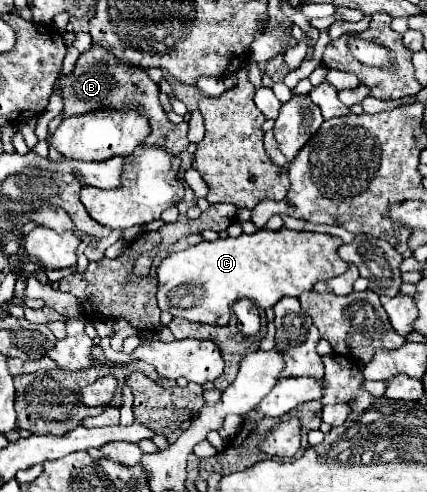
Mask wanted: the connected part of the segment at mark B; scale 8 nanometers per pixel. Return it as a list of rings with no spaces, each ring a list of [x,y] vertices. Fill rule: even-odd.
[[[92,42],[92,46],[84,54],[80,54],[74,70],[70,74],[62,74],[56,86],[60,88],[60,94],[64,100],[64,108],[60,112],[62,118],[80,116],[96,110],[138,110],[138,114],[148,118],[152,128],[152,132],[142,142],[144,146],[164,148],[170,154],[180,154],[188,146],[188,138],[186,138],[188,122],[172,124],[168,120],[158,100],[158,94],[160,94],[158,84],[154,84],[154,80],[144,72],[144,68],[118,62],[118,58],[110,50],[102,48],[100,44]]]

